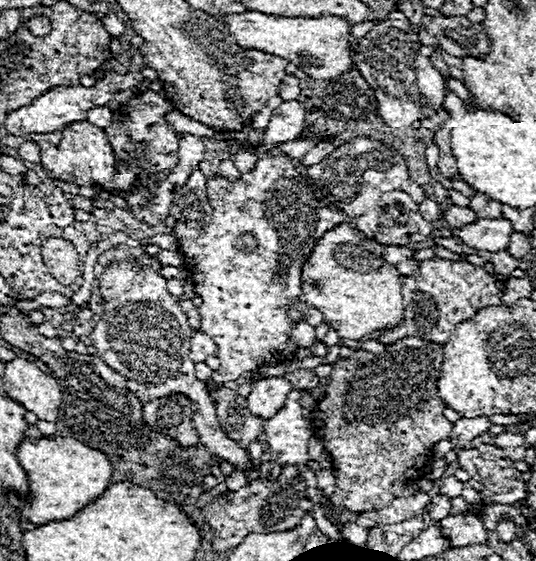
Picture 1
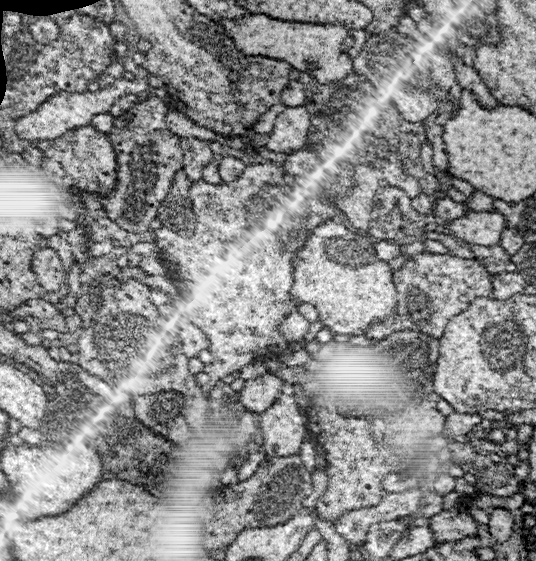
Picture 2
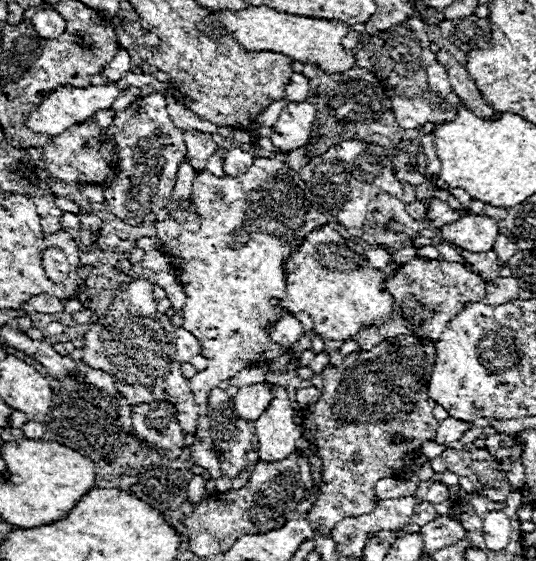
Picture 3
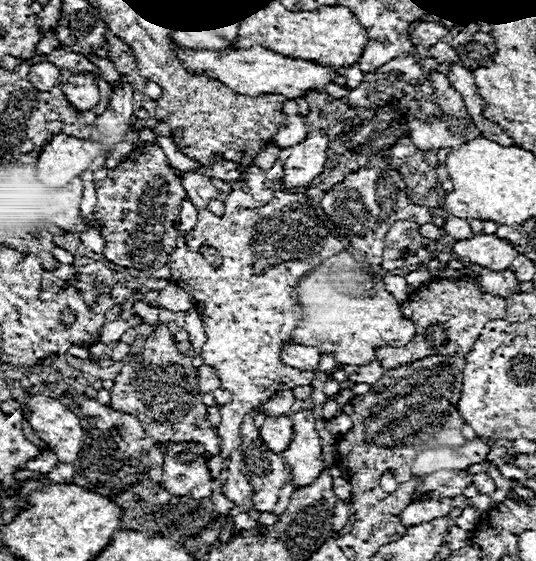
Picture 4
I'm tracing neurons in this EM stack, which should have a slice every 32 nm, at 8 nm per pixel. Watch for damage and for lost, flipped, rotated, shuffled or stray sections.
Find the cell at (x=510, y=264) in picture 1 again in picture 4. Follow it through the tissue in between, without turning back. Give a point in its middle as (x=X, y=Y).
(x=501, y=284)

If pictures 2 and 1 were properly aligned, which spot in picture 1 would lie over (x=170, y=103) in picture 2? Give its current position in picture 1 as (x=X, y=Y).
(x=164, y=98)

